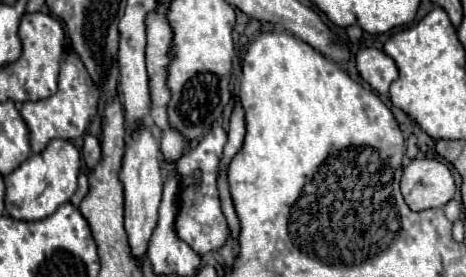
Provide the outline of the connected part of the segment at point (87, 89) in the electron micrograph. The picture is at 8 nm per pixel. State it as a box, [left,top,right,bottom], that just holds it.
[20,51,100,153]

